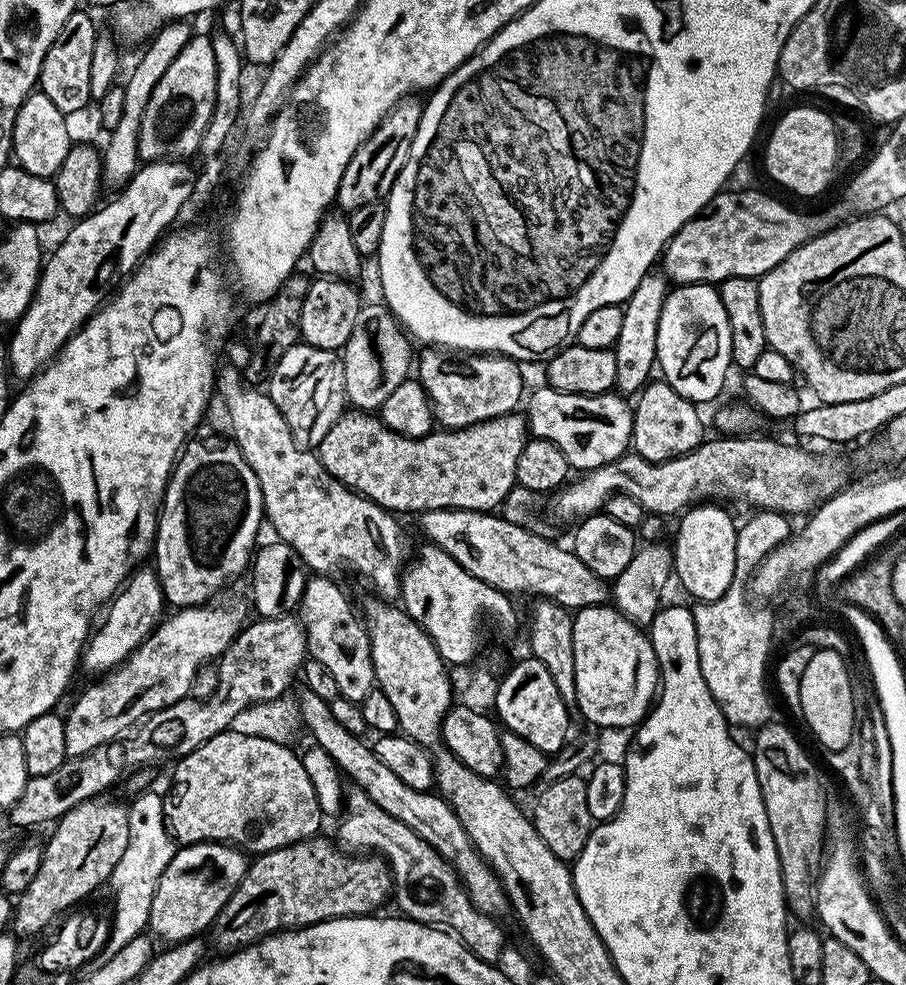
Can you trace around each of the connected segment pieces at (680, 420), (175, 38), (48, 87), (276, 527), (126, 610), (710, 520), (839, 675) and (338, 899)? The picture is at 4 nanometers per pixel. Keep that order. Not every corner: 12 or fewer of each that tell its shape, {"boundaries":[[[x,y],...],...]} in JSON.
{"boundaries":[[[663,382],[632,409],[635,455],[678,458],[705,439],[701,409]],[[187,19],[157,27],[122,84],[122,119],[103,145],[103,183],[140,167],[138,134],[154,86],[194,35]],[[83,10],[46,50],[38,88],[66,114],[92,100],[98,29]],[[233,363],[216,392],[265,519],[311,573],[400,597],[392,512],[301,448]],[[133,571],[91,633],[82,668],[117,668],[160,623],[159,575]],[[712,502],[679,517],[674,576],[696,602],[734,578],[737,521]],[[817,647],[800,677],[800,712],[832,754],[858,728],[854,681],[834,649]],[[328,840],[261,852],[217,953],[389,903],[392,869]]]}

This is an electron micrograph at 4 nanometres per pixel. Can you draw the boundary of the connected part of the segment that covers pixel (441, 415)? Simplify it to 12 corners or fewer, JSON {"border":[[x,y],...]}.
{"border":[[495,354],[418,356],[441,429],[521,407],[521,365]]}

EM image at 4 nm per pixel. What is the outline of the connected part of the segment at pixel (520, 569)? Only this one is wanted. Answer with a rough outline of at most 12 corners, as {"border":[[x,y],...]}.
{"border":[[495,511],[419,513],[423,539],[500,592],[607,605],[576,553]]}

